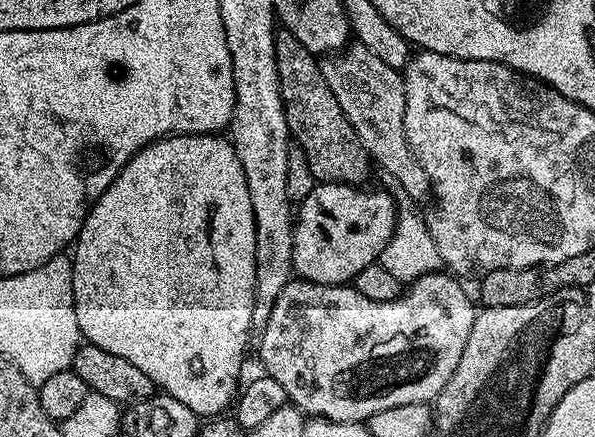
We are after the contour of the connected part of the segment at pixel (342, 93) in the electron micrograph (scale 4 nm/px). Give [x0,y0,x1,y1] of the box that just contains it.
[321,43,431,202]

